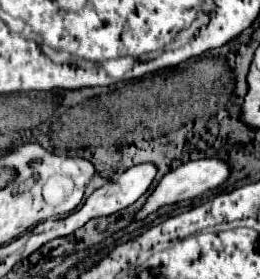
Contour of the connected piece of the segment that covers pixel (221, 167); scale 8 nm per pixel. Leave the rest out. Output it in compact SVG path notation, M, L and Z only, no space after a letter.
M204 158L196 162L186 162L174 170L170 170L154 192L148 196L144 206L134 214L134 220L144 220L158 208L166 204L176 204L182 200L196 198L208 190L218 188L230 176L230 168L226 162L218 158Z

